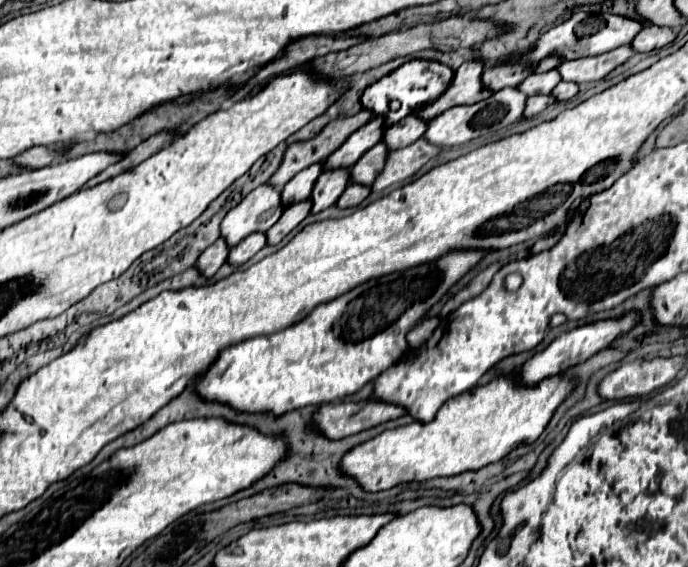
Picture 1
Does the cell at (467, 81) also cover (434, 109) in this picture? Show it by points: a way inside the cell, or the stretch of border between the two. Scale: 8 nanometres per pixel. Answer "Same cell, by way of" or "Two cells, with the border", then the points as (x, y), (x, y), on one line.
Same cell, by way of (453, 93)

